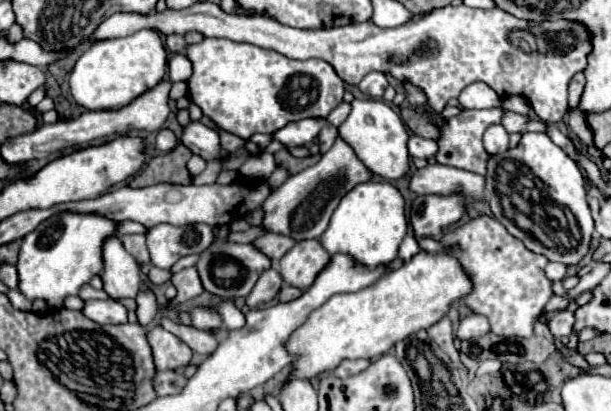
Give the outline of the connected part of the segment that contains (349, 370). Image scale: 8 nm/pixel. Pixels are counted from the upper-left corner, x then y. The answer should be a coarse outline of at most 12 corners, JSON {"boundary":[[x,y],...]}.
{"boundary":[[344,359],[332,375],[348,377],[364,371],[368,359]]}

